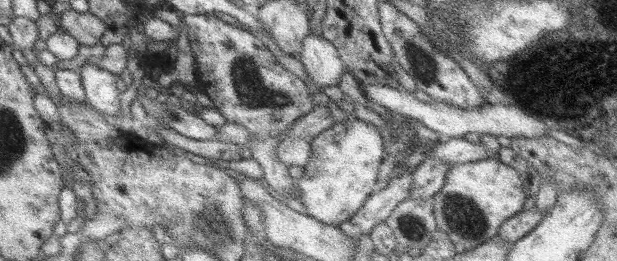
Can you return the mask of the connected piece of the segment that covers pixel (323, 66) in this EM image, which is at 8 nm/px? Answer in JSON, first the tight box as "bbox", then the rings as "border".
{"bbox":[298,36,345,87],"border":[[[307,36],[301,40],[298,59],[305,70],[306,87],[333,87],[345,70],[335,47],[322,37]]]}

